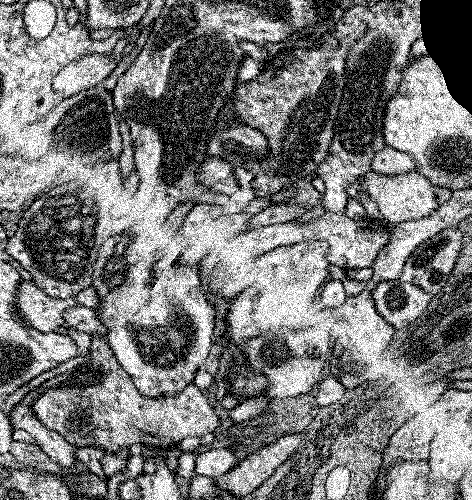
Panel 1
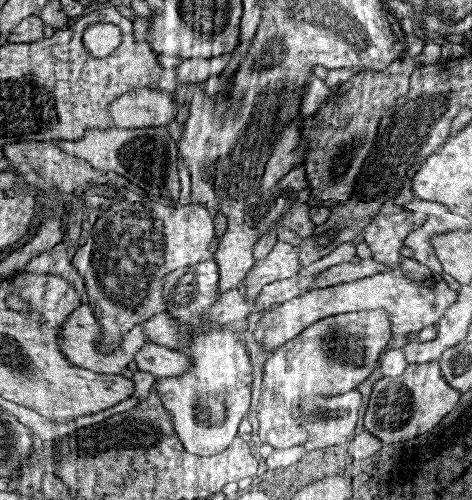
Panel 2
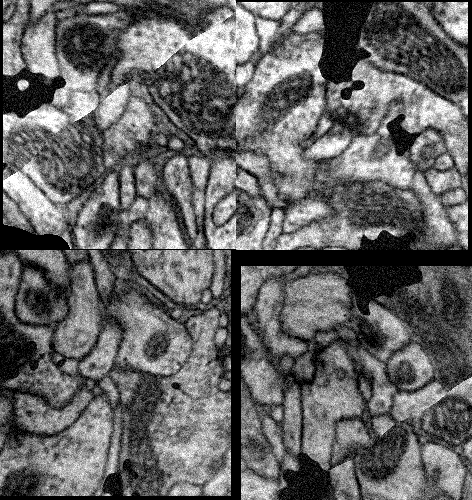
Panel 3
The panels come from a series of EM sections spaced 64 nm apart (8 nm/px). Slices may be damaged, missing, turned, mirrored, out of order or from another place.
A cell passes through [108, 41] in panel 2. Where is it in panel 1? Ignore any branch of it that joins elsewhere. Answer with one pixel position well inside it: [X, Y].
[40, 18]

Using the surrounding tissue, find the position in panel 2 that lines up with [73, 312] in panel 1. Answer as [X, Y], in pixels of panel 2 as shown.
[136, 345]

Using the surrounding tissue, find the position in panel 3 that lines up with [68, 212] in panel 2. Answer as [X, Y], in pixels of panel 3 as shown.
[167, 152]

